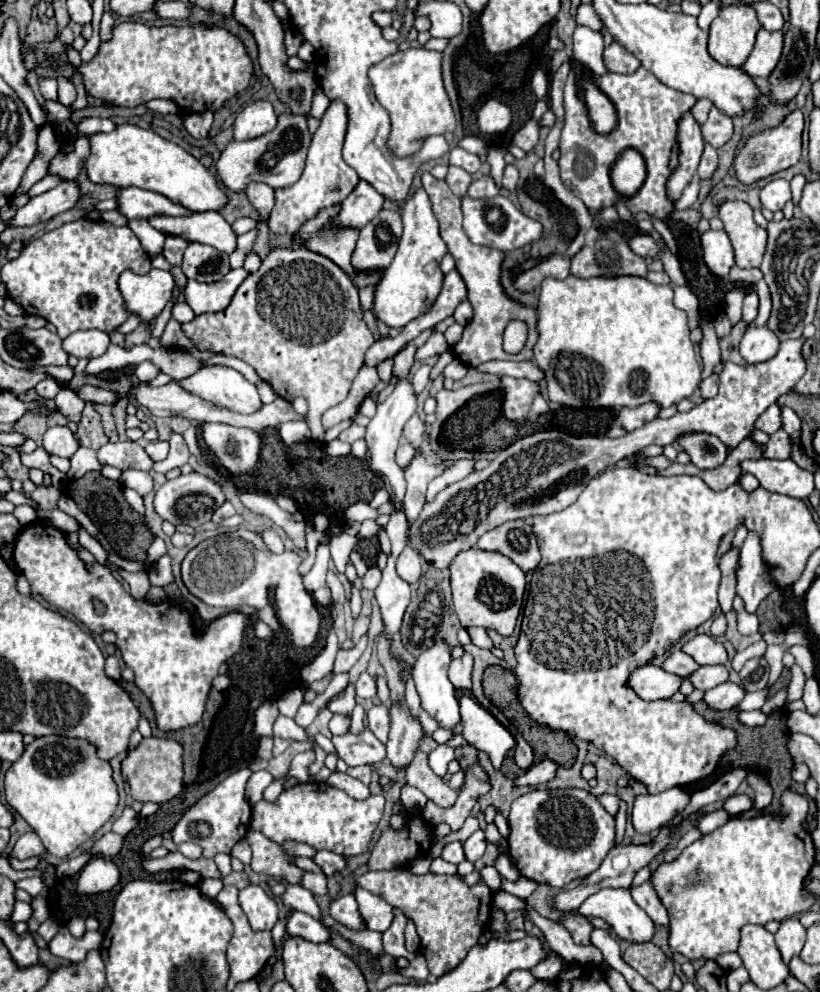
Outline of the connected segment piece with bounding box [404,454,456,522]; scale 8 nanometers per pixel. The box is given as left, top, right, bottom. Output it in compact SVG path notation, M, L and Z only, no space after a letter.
M418 454L412 460L410 468L406 468L406 496L404 496L404 510L410 522L418 516L422 504L426 502L428 484L454 464L456 460L442 460L440 464L428 464L422 454Z

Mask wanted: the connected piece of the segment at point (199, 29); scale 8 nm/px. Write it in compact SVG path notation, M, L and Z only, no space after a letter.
M122 22L114 28L112 40L100 44L96 58L88 64L84 62L78 70L84 74L86 92L114 106L134 108L152 98L166 98L176 102L180 110L220 110L224 102L246 90L254 64L244 42L222 26L208 26L202 22L186 26L146 26L140 22Z

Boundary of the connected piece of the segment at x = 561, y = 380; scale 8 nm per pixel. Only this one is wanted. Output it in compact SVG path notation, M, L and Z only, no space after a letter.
M640 276L546 278L540 286L538 302L538 342L534 362L546 376L548 396L562 406L582 408L624 408L658 402L662 408L690 398L700 384L700 364L690 342L688 316L676 308L670 286L658 286Z

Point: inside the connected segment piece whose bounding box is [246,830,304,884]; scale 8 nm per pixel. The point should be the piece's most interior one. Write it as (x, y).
(268, 858)

